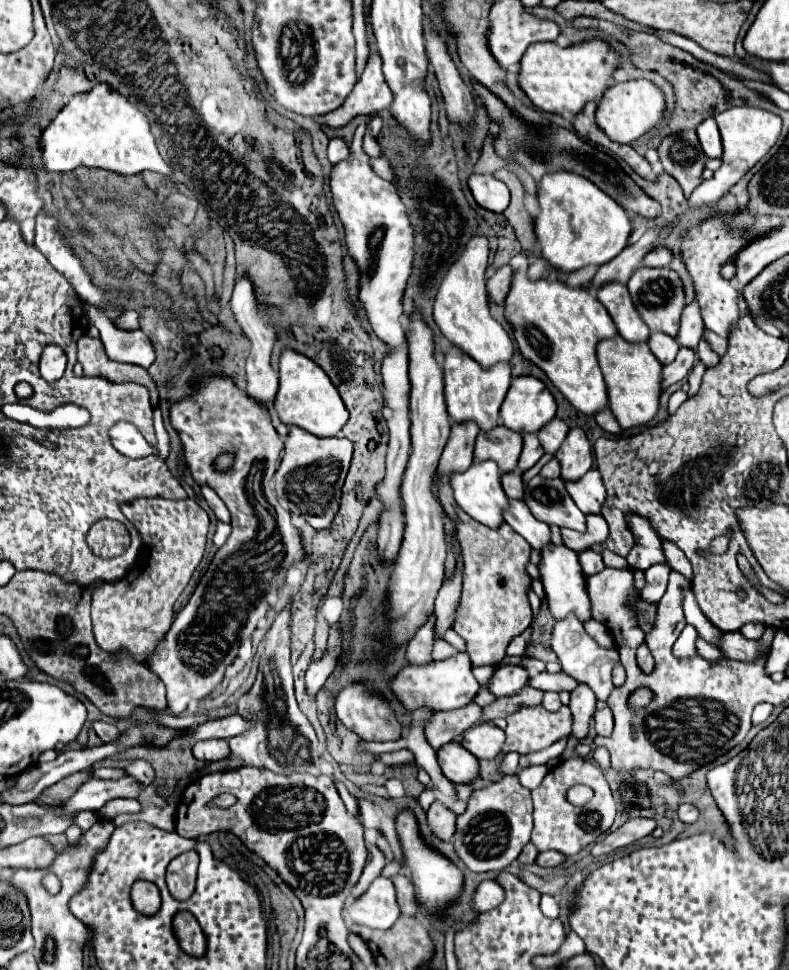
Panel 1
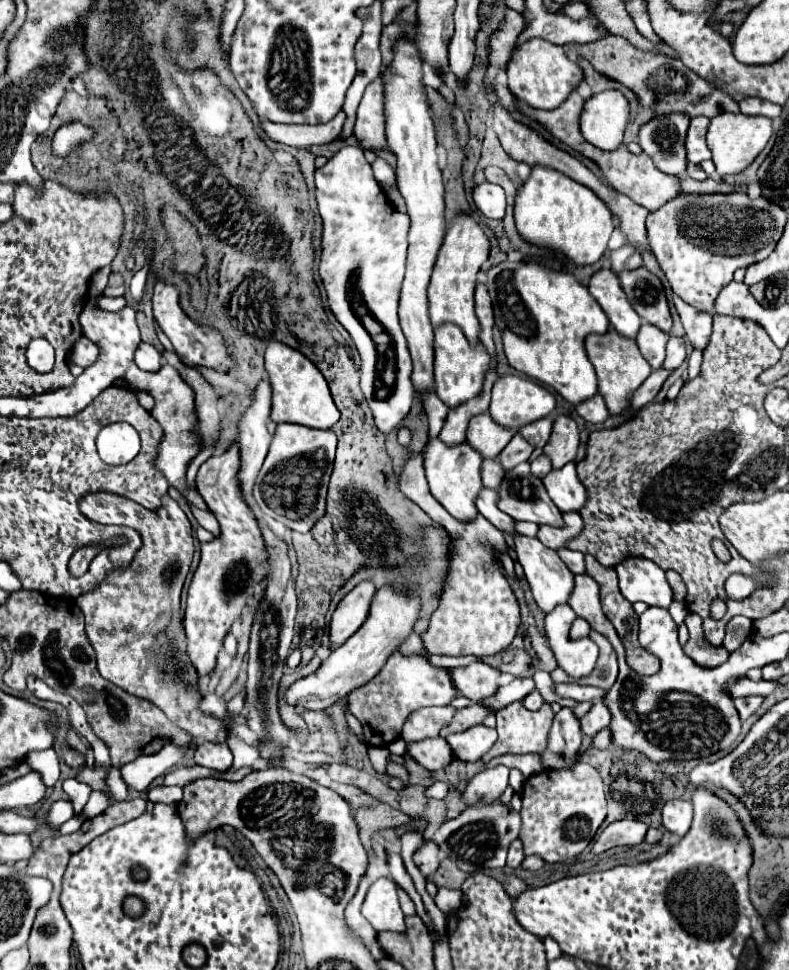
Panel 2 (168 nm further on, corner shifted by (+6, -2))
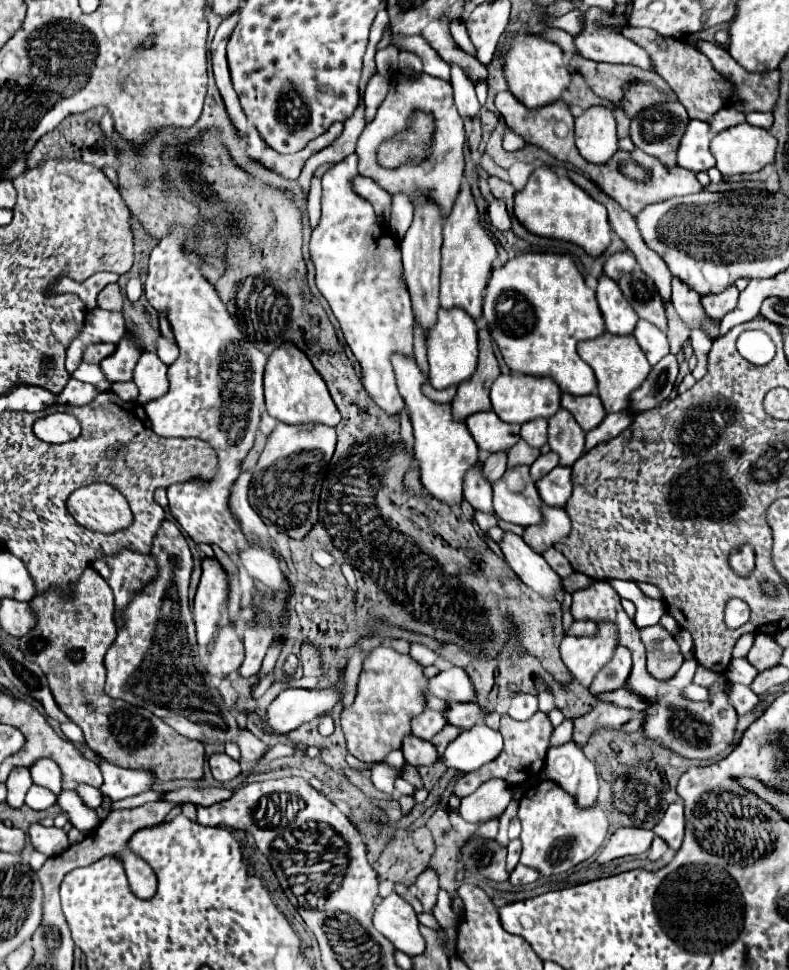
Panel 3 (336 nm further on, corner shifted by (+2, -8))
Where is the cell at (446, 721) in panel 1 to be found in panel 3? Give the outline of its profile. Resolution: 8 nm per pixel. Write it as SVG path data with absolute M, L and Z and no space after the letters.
M425 708L425 712L417 714L411 720L411 732L417 738L423 738L423 740L431 740L441 728L445 728L443 714L435 712L435 710L429 710L429 708Z

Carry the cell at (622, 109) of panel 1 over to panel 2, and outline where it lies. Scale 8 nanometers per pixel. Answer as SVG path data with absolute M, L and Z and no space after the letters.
M621 90L599 92L585 102L581 134L601 150L615 150L623 142L629 114L629 100Z

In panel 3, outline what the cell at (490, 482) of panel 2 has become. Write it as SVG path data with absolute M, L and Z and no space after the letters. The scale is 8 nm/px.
M503 450L489 454L489 458L485 458L485 462L483 462L483 474L489 482L499 480L505 470L507 470L507 452L503 452Z

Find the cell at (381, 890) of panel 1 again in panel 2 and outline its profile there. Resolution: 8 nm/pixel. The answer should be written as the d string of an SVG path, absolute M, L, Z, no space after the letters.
M379 878L373 882L369 888L365 902L361 906L361 914L371 922L371 926L381 932L381 930L391 930L391 932L401 932L405 930L405 916L399 908L397 900L397 890L395 882L387 878Z

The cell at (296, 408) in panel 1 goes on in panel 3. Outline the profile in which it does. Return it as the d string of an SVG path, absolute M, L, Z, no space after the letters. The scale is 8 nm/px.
M283 342L267 360L265 366L265 404L267 412L285 424L303 424L303 422L321 422L327 426L337 426L341 414L333 404L325 382L309 364L309 358L293 344Z

